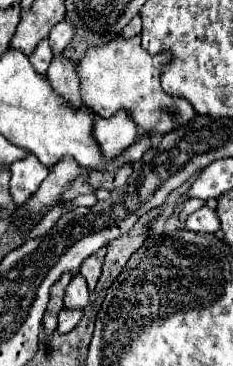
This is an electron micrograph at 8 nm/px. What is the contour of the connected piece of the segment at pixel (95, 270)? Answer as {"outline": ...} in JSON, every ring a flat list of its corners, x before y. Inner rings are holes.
{"outline":[[100,248,96,254,92,254,90,258,86,258,86,260,82,262,82,266,80,266,80,274,86,278,86,284,88,284,88,290,90,290,90,292,96,288,96,282,98,282,98,278,100,278,104,254,106,254,106,250]]}

